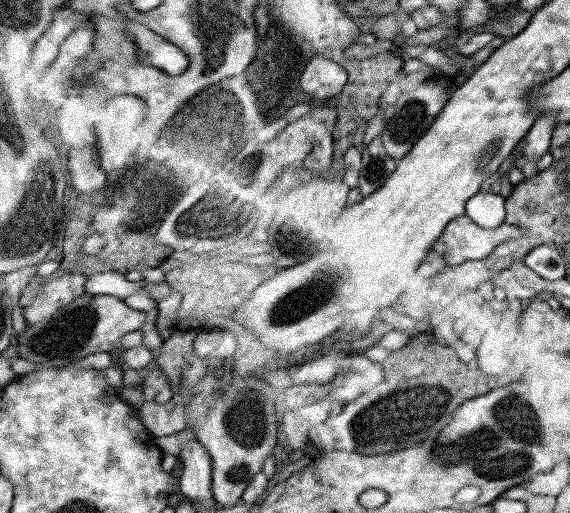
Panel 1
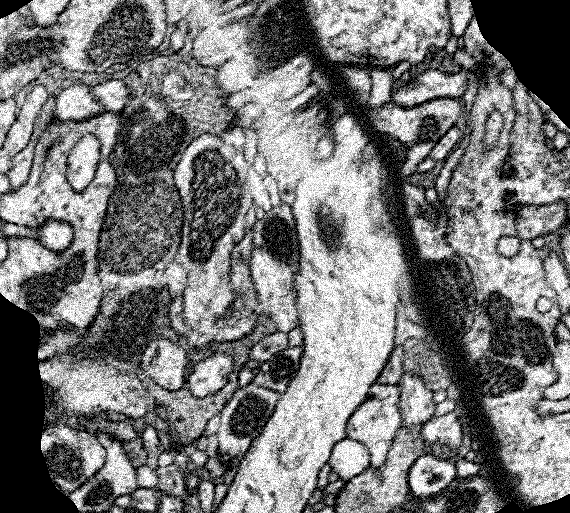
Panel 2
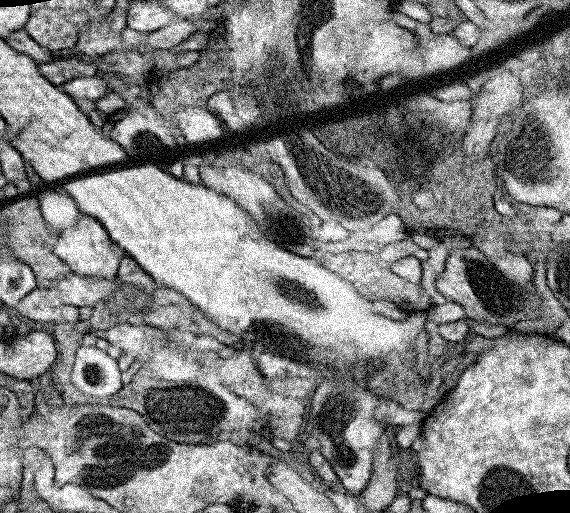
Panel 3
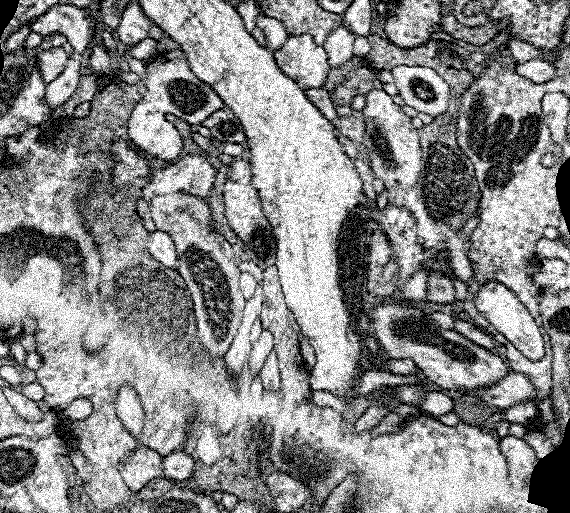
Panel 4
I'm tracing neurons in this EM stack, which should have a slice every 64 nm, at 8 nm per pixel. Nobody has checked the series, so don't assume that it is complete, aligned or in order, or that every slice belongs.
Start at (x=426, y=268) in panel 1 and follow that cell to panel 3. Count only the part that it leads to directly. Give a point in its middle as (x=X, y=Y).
(x=126, y=272)

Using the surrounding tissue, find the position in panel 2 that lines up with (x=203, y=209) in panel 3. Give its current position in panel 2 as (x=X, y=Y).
(x=320, y=316)

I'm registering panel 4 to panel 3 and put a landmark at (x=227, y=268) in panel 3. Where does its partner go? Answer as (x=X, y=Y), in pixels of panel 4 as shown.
(x=309, y=181)

